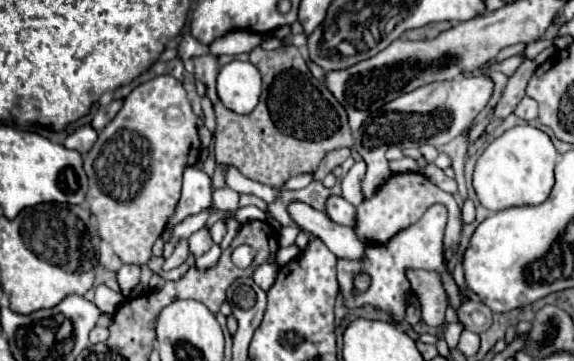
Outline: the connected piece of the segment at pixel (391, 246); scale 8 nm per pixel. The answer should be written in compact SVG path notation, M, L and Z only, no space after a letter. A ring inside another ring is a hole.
M434 204L424 212L424 216L416 224L400 230L386 244L366 244L362 260L344 260L344 258L338 260L338 284L340 284L342 298L344 298L344 306L346 308L360 308L360 306L372 304L374 308L388 312L394 318L394 322L402 322L406 318L406 310L408 310L406 296L410 296L414 292L406 272L410 268L422 268L422 270L434 270L440 274L442 286L446 288L446 294L448 294L448 306L458 310L464 302L464 292L454 282L452 272L444 262L446 214L448 212L442 204ZM354 272L368 272L372 276L372 284L370 284L368 292L364 296L358 296L358 298L350 298Z

